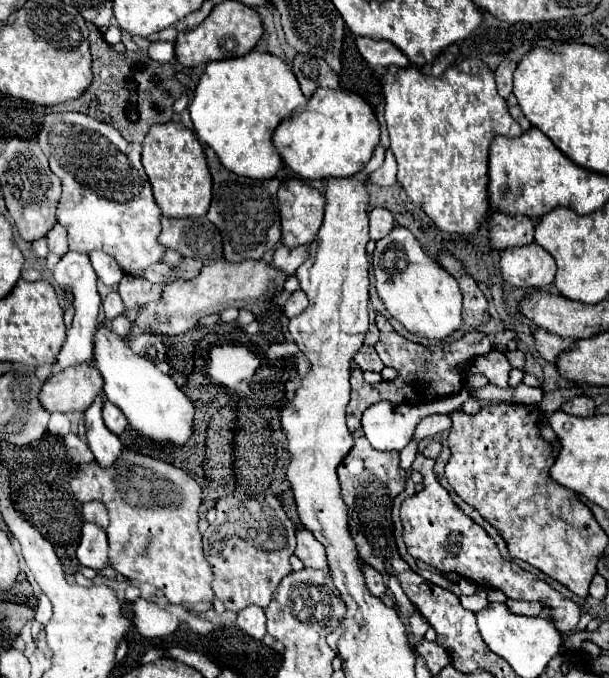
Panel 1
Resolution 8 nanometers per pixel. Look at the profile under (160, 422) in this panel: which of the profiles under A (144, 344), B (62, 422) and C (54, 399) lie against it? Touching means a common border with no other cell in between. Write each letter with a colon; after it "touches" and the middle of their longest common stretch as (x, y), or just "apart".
A: touches (140, 355)
B: apart
C: touches (100, 375)

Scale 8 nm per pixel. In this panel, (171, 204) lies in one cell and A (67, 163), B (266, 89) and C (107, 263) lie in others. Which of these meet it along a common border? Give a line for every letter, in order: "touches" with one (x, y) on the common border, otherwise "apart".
A: touches (149, 182)
B: touches (197, 137)
C: apart

